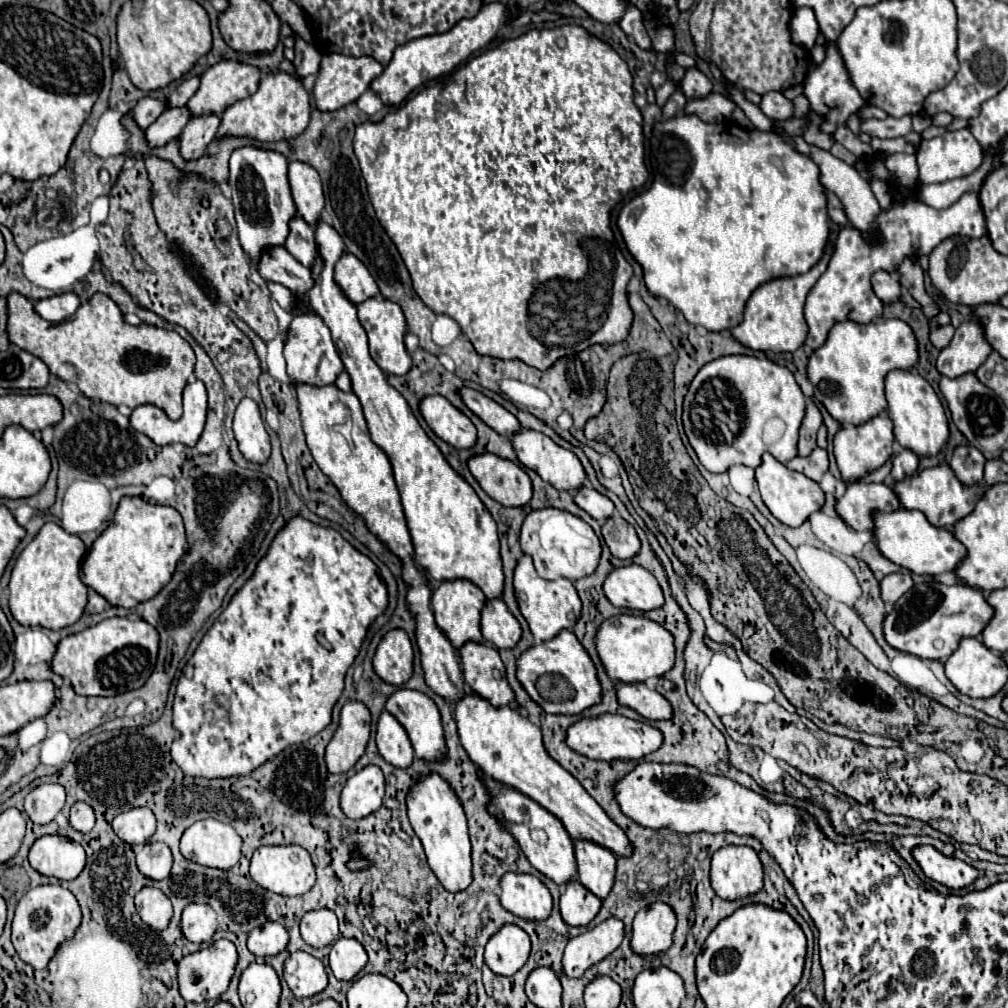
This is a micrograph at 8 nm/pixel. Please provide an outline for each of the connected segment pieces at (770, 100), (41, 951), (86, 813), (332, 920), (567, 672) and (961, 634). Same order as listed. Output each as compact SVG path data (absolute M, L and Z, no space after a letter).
M766 92L760 102L762 112L772 120L790 120L794 116L794 102L782 92Z
M46 884L36 886L30 892L22 896L22 900L16 904L14 920L12 920L12 944L18 952L18 956L30 964L32 968L46 968L50 958L56 954L56 948L74 936L76 928L80 926L80 906L76 896L62 888L60 884Z
M76 802L72 806L72 810L70 810L70 824L72 824L74 830L78 830L78 832L90 832L94 828L94 822L96 822L94 810L88 804Z
M314 910L306 912L300 922L300 934L306 944L322 948L332 944L338 938L338 920L332 910Z
M562 630L554 640L530 646L516 660L516 676L528 696L544 710L556 714L580 714L600 700L600 684L594 664L570 630Z
M922 582L914 584L910 592L894 602L892 610L882 622L882 630L886 642L892 648L918 658L946 662L948 656L956 650L960 638L978 636L982 628L990 622L992 614L994 610L976 588L964 584L946 586L940 582Z

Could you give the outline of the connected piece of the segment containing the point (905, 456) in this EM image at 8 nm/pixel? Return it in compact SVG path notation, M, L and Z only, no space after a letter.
M904 448L900 454L896 454L892 458L892 472L890 474L894 480L902 480L902 478L914 474L916 468L918 468L918 456L912 450Z

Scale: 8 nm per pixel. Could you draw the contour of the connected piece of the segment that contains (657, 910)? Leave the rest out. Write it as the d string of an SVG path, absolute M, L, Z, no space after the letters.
M652 904L636 914L632 924L630 948L640 956L660 954L670 948L676 916L668 904Z

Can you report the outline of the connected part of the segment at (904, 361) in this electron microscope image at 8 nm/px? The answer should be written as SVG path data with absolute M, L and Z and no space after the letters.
M880 318L868 324L854 324L846 320L834 324L826 342L810 354L808 380L814 386L814 398L824 404L834 420L858 426L886 410L886 372L894 368L912 368L916 360L916 338L906 322Z

